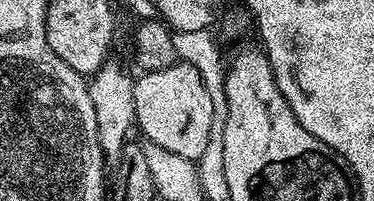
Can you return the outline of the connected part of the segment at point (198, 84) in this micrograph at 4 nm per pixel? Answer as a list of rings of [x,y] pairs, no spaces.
[[[177,62],[165,70],[144,72],[134,81],[133,106],[135,107],[135,123],[138,131],[143,131],[150,143],[165,147],[182,158],[198,162],[201,154],[205,154],[205,146],[209,146],[209,130],[213,122],[213,102],[209,102],[209,94],[205,90],[205,82],[201,82],[201,74],[188,64]]]

